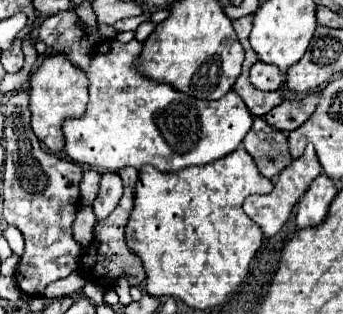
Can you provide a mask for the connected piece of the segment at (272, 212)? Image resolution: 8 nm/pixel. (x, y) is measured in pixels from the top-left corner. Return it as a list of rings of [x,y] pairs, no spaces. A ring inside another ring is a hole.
[[[308,145],[306,151],[304,151],[304,155],[298,157],[298,159],[294,159],[294,161],[278,175],[278,181],[276,181],[272,193],[268,193],[268,195],[250,195],[250,197],[244,201],[244,213],[246,213],[254,223],[260,225],[264,237],[276,235],[276,233],[282,229],[282,225],[288,221],[288,217],[290,217],[290,213],[292,213],[296,201],[304,195],[304,191],[306,191],[306,189],[310,187],[310,183],[320,175],[320,171],[322,171],[322,167],[320,167],[320,163],[318,163],[318,157],[316,157],[316,153],[314,153],[314,147]]]

